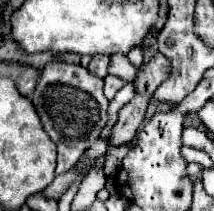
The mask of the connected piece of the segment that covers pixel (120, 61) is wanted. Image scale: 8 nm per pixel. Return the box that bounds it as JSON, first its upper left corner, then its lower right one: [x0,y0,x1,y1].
[110,54,136,82]

